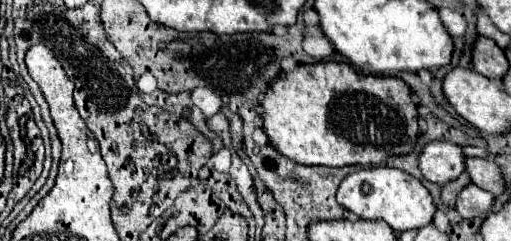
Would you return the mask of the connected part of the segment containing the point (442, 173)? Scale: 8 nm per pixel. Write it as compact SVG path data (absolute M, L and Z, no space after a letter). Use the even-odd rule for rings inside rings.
M428 142L418 156L418 168L426 180L444 186L464 172L464 156L458 144Z

